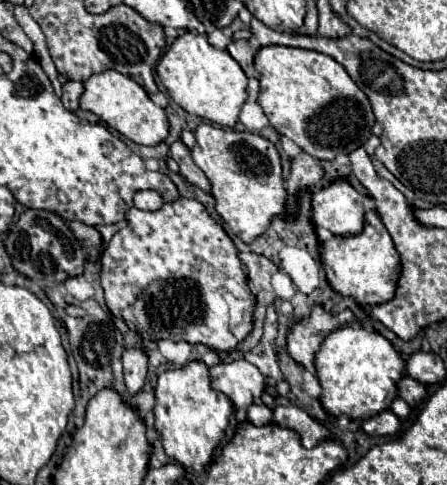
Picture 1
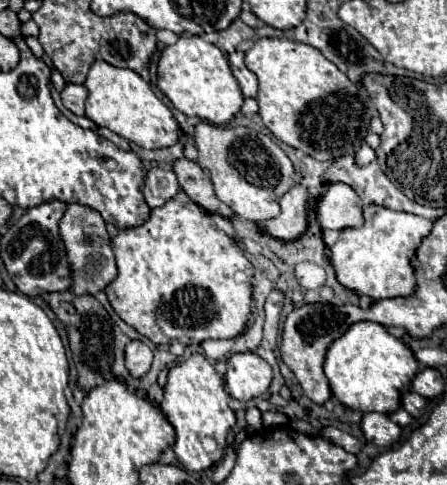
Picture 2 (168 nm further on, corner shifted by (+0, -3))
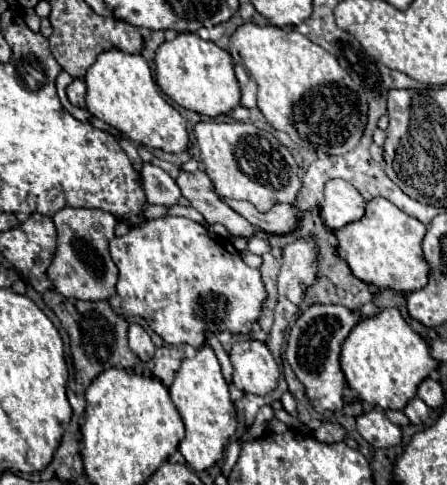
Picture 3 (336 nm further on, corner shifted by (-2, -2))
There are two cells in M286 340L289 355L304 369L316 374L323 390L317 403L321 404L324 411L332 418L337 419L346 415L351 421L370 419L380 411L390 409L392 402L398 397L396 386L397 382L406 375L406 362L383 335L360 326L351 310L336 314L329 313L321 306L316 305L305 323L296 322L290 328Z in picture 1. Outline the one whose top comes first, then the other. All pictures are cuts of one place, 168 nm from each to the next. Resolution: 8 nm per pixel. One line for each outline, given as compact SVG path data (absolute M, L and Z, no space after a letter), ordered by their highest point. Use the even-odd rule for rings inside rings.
M316 305L305 323L296 322L288 331L287 352L304 369L316 374L314 355L319 351L325 335L328 335L330 331L335 330L340 325L358 323L351 310L336 314L329 313L321 306Z
M359 323L340 325L325 335L314 355L314 368L323 390L317 403L332 418L346 415L351 421L370 419L380 411L390 409L398 397L397 382L406 375L406 362L391 342Z

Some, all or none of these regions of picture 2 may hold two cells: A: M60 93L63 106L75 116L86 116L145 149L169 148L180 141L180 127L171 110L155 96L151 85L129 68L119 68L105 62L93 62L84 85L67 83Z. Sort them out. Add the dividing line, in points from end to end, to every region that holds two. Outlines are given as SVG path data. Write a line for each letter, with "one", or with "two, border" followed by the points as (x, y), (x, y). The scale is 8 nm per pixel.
A: two, border (84, 85), (87, 90), (87, 96), (84, 101), (84, 115)

